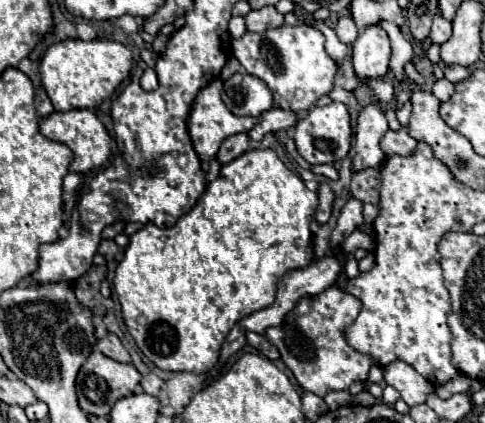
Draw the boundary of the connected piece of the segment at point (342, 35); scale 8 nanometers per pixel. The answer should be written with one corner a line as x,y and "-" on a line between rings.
339,17
339,21
337,21
337,25
335,25
335,33
337,33
337,37
345,43
345,45
353,45
353,41
357,39
357,35
359,35
359,29
357,29
357,25
353,23
353,19
351,17

